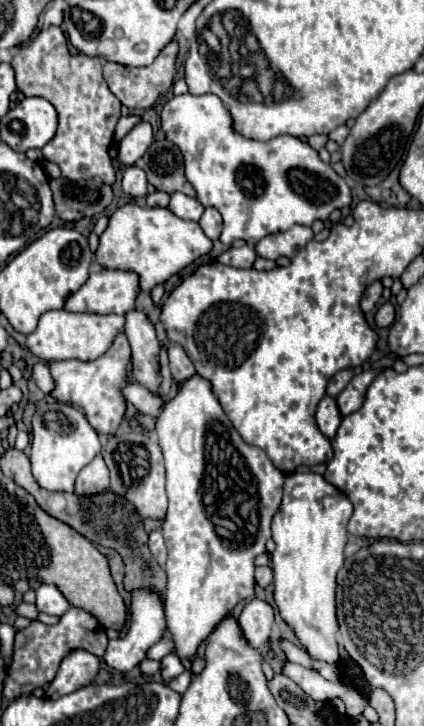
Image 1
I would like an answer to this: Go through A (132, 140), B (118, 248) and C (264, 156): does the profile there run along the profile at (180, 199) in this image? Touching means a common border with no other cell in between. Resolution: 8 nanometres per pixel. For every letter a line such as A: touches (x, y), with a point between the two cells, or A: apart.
A: apart
B: touches (180, 217)
C: touches (199, 200)

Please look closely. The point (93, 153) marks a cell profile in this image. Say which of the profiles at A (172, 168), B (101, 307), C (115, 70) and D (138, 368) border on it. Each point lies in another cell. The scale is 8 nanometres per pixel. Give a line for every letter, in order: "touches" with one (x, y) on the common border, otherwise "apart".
A: apart
B: apart
C: touches (109, 87)
D: apart

